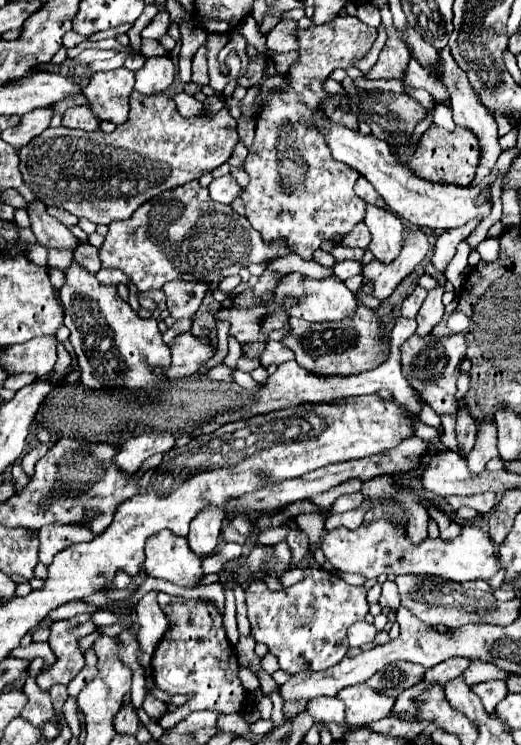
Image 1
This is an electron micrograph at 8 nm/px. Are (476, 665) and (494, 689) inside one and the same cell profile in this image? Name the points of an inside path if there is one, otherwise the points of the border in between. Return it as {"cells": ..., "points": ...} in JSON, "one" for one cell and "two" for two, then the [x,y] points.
{"cells":"two","points":[[471,687],[475,684],[484,681],[489,681],[492,679],[505,680]]}

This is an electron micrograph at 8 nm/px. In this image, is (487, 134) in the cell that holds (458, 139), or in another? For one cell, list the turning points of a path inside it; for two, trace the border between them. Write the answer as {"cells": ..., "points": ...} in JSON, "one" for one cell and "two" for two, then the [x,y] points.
{"cells":"two","points":[[456,126],[464,126],[472,130],[481,145],[481,161],[476,169],[474,180],[470,185]]}

